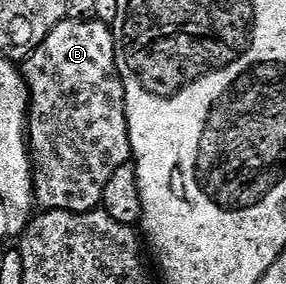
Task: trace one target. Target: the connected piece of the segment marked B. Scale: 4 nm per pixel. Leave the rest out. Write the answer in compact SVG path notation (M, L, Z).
M65 19L23 60L22 74L28 86L26 138L32 156L35 202L49 211L97 210L114 172L132 159L126 97L116 64L116 42L111 26L99 21Z

